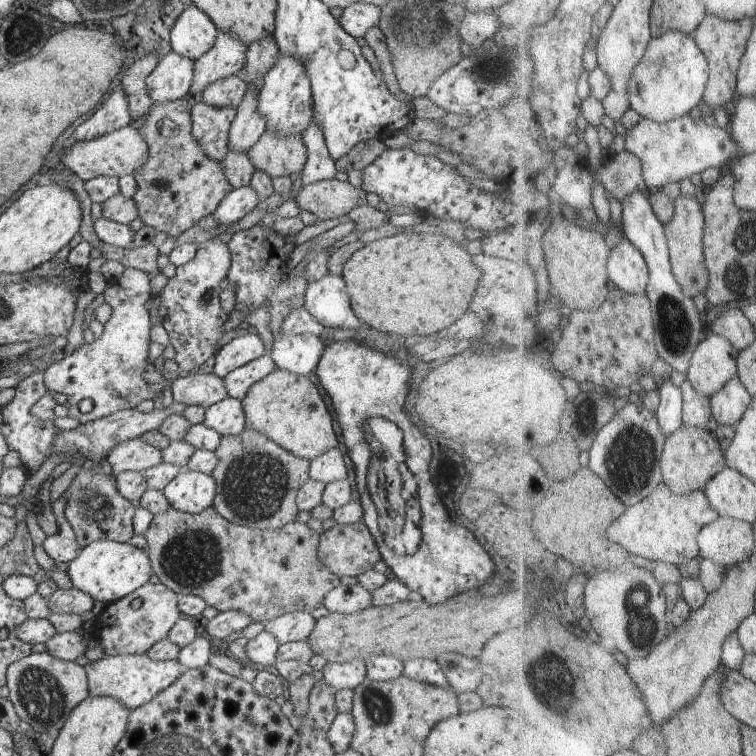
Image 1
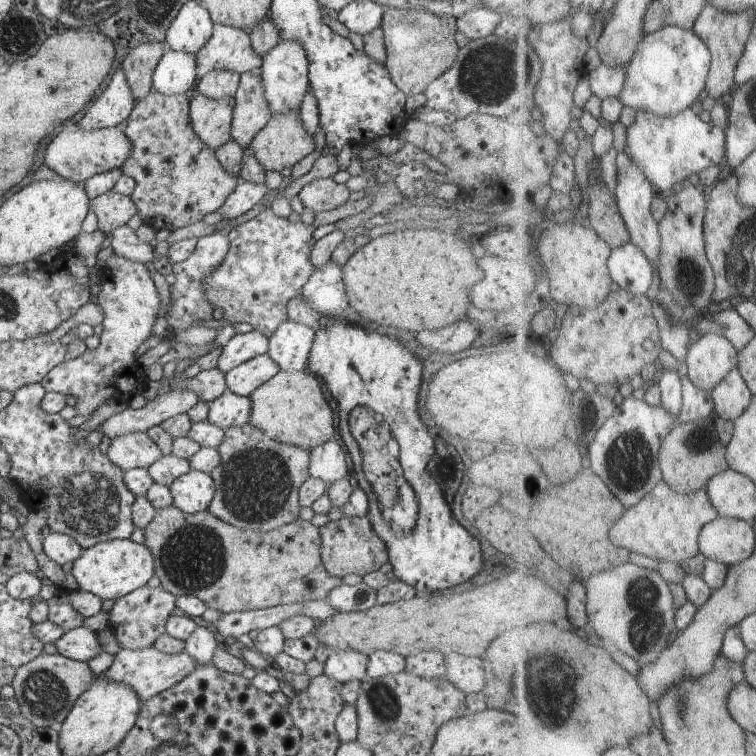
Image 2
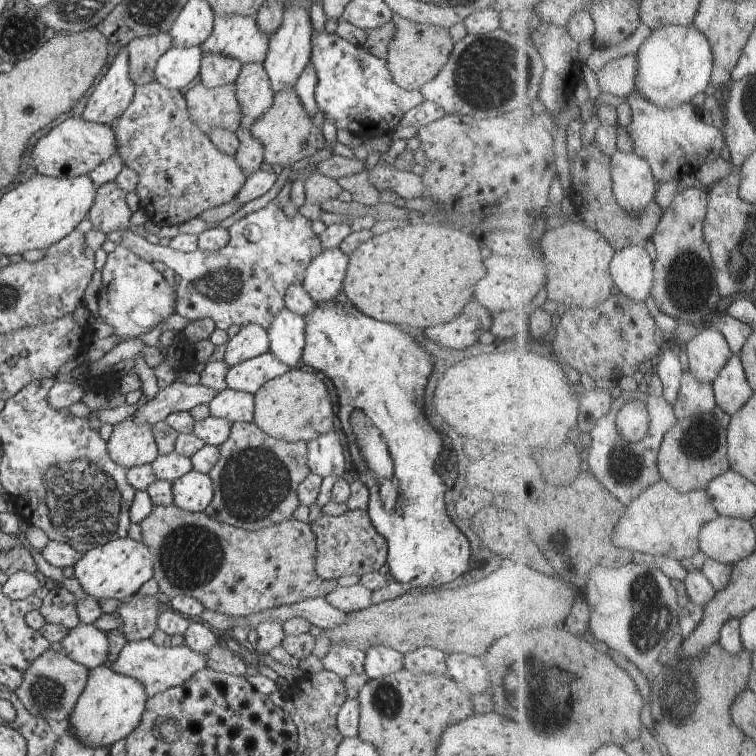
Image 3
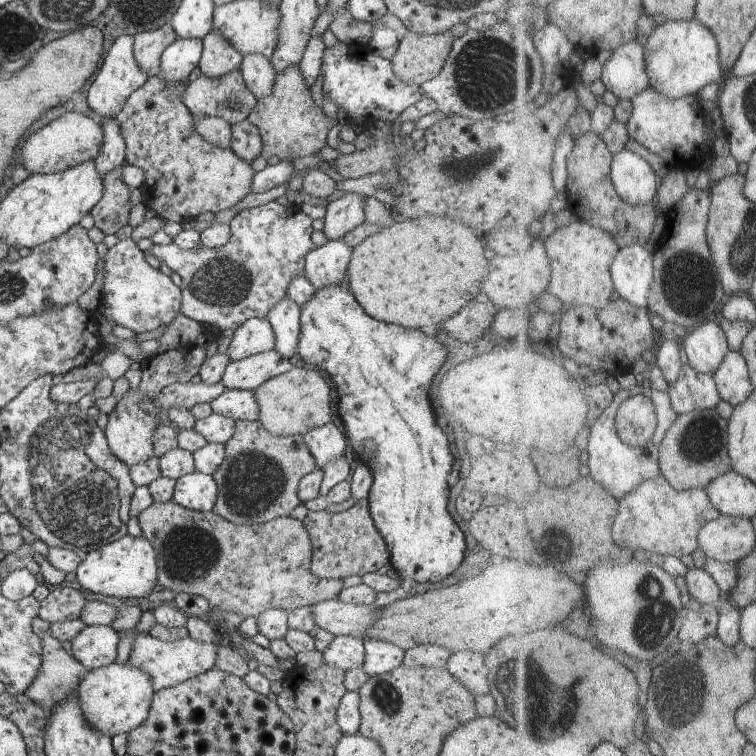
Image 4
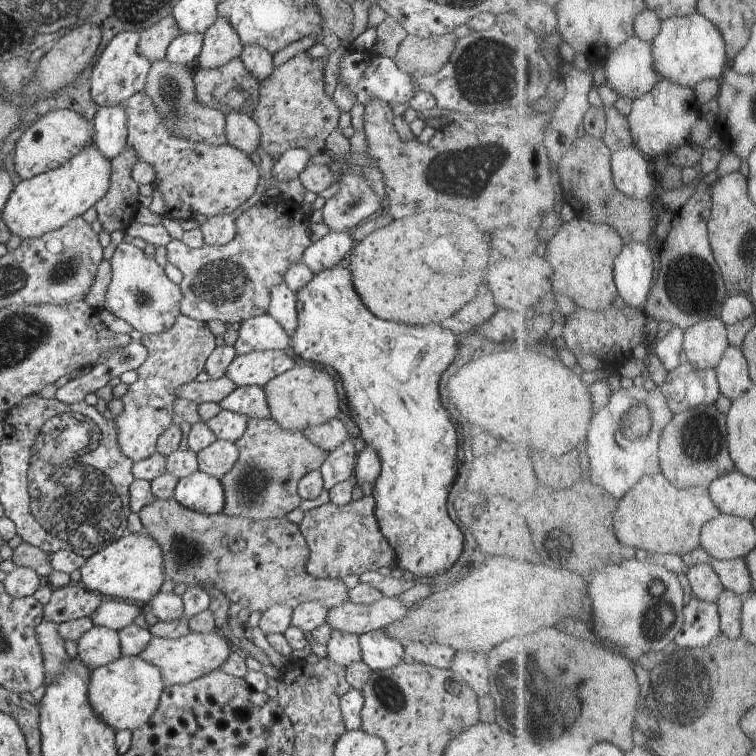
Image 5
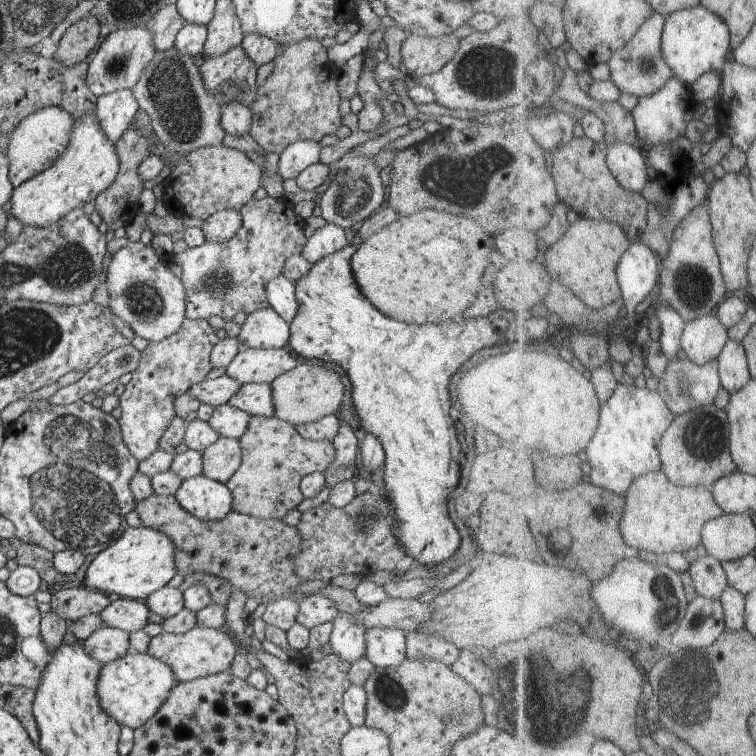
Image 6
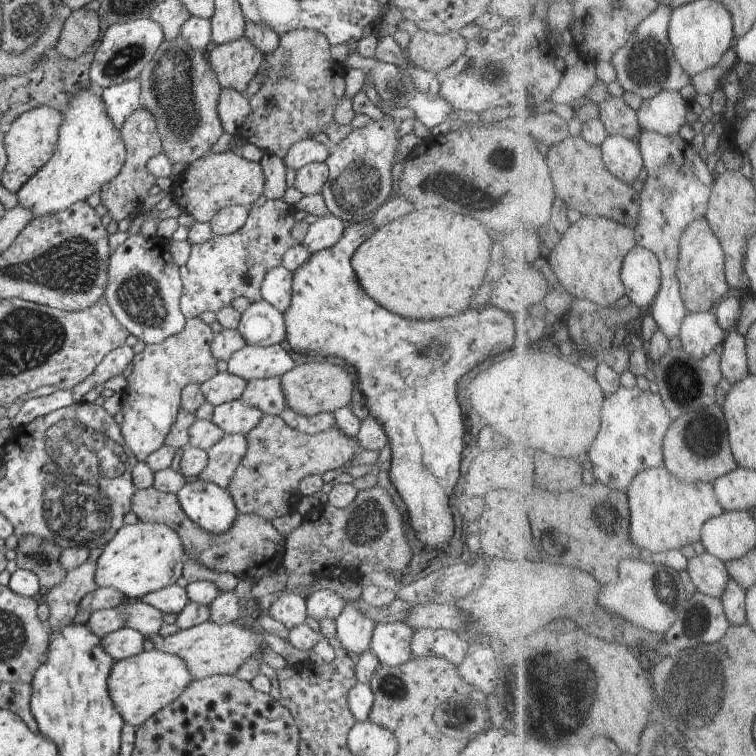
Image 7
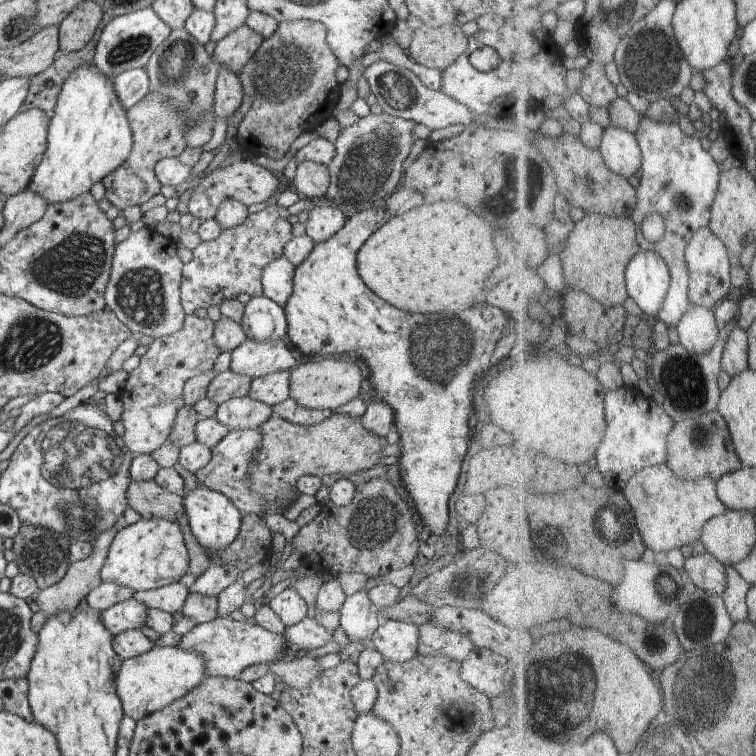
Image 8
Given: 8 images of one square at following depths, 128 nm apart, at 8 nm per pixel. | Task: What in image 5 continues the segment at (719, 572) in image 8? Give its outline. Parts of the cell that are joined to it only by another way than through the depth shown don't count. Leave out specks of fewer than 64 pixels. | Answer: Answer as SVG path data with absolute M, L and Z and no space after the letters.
M700 563L693 566L688 578L695 596L708 602L718 603L727 589L712 563Z

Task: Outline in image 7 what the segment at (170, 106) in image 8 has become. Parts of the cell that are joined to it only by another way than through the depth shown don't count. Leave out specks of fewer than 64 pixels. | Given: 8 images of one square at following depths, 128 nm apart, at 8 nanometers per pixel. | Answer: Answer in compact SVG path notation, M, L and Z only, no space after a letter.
M144 107L138 108L122 126L120 138L126 147L126 160L114 180L110 180L102 186L100 192L101 204L107 209L114 222L120 222L124 218L136 217L142 213L143 200L148 197L150 188L154 186L156 177L146 170L148 160L163 152L161 138L157 134L156 120L150 114L150 110Z

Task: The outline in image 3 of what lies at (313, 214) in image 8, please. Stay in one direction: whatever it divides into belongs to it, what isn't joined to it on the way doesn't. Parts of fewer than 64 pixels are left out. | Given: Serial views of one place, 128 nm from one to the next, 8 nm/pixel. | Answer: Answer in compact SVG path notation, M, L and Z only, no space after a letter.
M339 248L323 250L310 262L302 285L316 304L335 301L342 290L348 263L349 256Z

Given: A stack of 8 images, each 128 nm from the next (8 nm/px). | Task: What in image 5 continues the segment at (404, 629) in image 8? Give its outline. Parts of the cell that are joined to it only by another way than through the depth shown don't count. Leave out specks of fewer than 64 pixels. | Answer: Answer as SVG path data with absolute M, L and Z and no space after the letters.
M383 629L362 633L359 636L359 643L361 660L372 671L390 670L403 662L405 644L384 634Z

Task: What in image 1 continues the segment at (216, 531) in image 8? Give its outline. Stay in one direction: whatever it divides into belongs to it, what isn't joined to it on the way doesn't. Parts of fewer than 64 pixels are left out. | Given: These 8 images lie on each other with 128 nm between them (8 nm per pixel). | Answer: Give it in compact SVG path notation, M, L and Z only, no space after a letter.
M182 468L162 492L171 508L194 515L213 507L217 485L211 474Z

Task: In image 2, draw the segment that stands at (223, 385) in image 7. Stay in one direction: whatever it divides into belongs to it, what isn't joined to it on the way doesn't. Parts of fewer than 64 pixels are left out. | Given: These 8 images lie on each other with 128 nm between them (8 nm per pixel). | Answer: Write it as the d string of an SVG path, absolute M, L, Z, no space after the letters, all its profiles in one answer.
M171 390L168 394L157 395L140 409L127 408L104 421L99 430L110 440L135 432L146 433L168 418L187 413L199 401L198 396L189 390Z

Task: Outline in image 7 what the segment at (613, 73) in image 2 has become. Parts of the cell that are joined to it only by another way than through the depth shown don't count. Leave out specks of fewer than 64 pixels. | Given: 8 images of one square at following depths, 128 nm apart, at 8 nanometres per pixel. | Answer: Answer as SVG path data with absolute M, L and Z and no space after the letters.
M661 5L649 19L646 19L638 27L628 46L622 48L614 56L613 63L620 73L618 81L624 85L627 91L641 94L645 99L650 99L661 94L663 90L682 90L694 82L694 76L678 60L676 48L670 40L670 24L672 24L674 12L675 8Z

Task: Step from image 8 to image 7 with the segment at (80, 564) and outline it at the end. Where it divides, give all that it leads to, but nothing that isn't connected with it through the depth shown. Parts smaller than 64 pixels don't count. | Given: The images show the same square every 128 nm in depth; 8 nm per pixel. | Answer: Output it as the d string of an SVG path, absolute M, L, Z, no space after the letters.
M85 562L78 568L67 571L62 584L49 589L46 594L46 604L49 616L44 624L49 632L58 632L70 626L74 616L78 614L78 604L83 596L97 589L94 582L95 562Z

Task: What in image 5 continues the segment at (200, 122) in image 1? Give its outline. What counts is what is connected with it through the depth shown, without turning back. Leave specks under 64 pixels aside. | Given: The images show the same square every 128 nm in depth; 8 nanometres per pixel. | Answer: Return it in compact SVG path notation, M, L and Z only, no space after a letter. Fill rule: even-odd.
M240 57L230 60L226 66L216 70L194 69L193 81L195 84L196 100L204 106L211 106L213 109L228 108L230 112L238 108L240 112L251 114L259 101L258 78L254 78ZM228 90L240 90L246 92L246 98L240 98L244 102L234 102L234 106L228 106L222 98ZM220 100L220 102L218 102Z

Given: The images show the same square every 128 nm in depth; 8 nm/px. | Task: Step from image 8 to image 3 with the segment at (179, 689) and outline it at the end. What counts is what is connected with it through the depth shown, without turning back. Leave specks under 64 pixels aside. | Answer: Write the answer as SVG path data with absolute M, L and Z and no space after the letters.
M97 666L89 669L88 682L69 716L69 732L92 748L109 748L125 739L142 720L147 702L144 686L131 676L114 672L111 667Z

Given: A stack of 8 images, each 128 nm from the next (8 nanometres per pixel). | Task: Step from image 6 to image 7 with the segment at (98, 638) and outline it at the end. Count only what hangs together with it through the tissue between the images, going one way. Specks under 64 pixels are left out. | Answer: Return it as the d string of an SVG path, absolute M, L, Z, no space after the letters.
M122 627L104 636L100 648L109 654L114 662L118 662L144 651L144 637L136 630Z

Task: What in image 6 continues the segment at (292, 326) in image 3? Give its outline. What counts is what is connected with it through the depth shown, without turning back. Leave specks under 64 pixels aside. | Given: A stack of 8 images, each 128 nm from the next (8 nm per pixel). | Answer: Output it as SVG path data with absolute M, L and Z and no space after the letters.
M284 273L270 280L266 285L266 296L272 310L282 316L288 324L294 320L298 312L298 302L295 295L295 282Z

